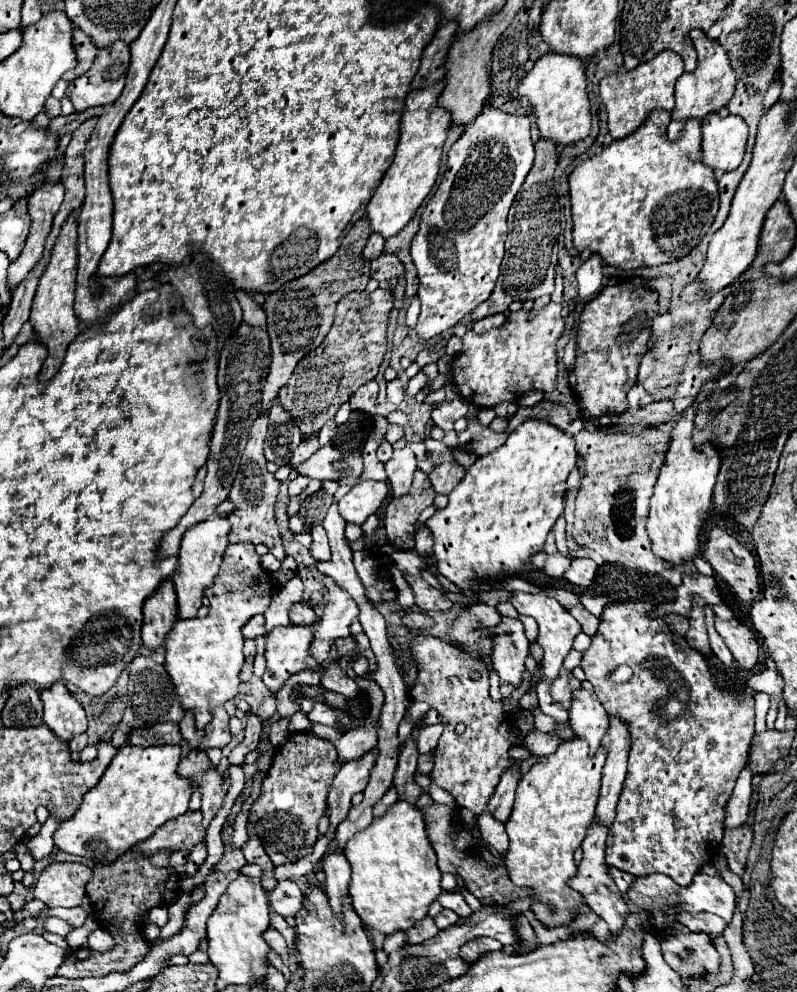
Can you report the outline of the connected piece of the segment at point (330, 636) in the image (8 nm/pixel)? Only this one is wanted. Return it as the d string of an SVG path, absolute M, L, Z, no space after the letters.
M324 577L322 585L326 587L330 597L324 605L320 621L314 625L314 639L310 647L310 655L318 663L324 663L330 657L334 639L348 637L350 623L358 617L358 607L346 591L342 591L330 577Z

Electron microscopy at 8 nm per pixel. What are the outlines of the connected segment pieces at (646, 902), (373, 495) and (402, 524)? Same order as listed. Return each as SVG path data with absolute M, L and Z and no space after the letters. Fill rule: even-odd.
M644 875L644 877L636 877L636 881L632 881L632 887L628 889L628 893L624 895L630 903L634 903L640 911L646 911L650 915L654 913L666 913L666 911L676 911L682 913L698 913L698 911L708 911L714 915L720 915L726 923L730 923L732 919L732 911L734 911L734 891L730 885L726 885L722 881L720 875L696 875L692 885L688 887L680 887L676 885L670 877L666 875Z
M372 479L360 481L338 501L338 511L344 521L362 525L368 519L368 515L380 509L386 497L388 497L386 483L372 481Z
M424 471L414 473L408 495L388 503L388 541L398 549L414 549L414 523L418 515L434 503L436 491Z

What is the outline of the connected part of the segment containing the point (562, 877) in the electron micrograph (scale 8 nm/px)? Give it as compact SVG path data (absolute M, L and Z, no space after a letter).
M576 737L562 743L552 755L532 765L520 779L512 815L508 823L504 823L510 839L508 851L504 853L508 877L514 885L532 889L532 913L548 929L568 927L584 903L584 897L570 889L566 881L576 873L572 853L580 847L584 831L596 811L604 761L604 747L588 759L588 743L584 743L584 739Z

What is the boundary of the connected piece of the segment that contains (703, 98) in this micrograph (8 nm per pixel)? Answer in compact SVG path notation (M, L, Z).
M694 29L690 33L690 39L698 51L698 67L692 73L682 73L676 81L676 107L672 111L672 121L668 125L668 139L672 141L678 139L688 119L704 119L708 113L720 111L734 95L736 85L736 75L724 47L718 41L708 39L700 29Z

